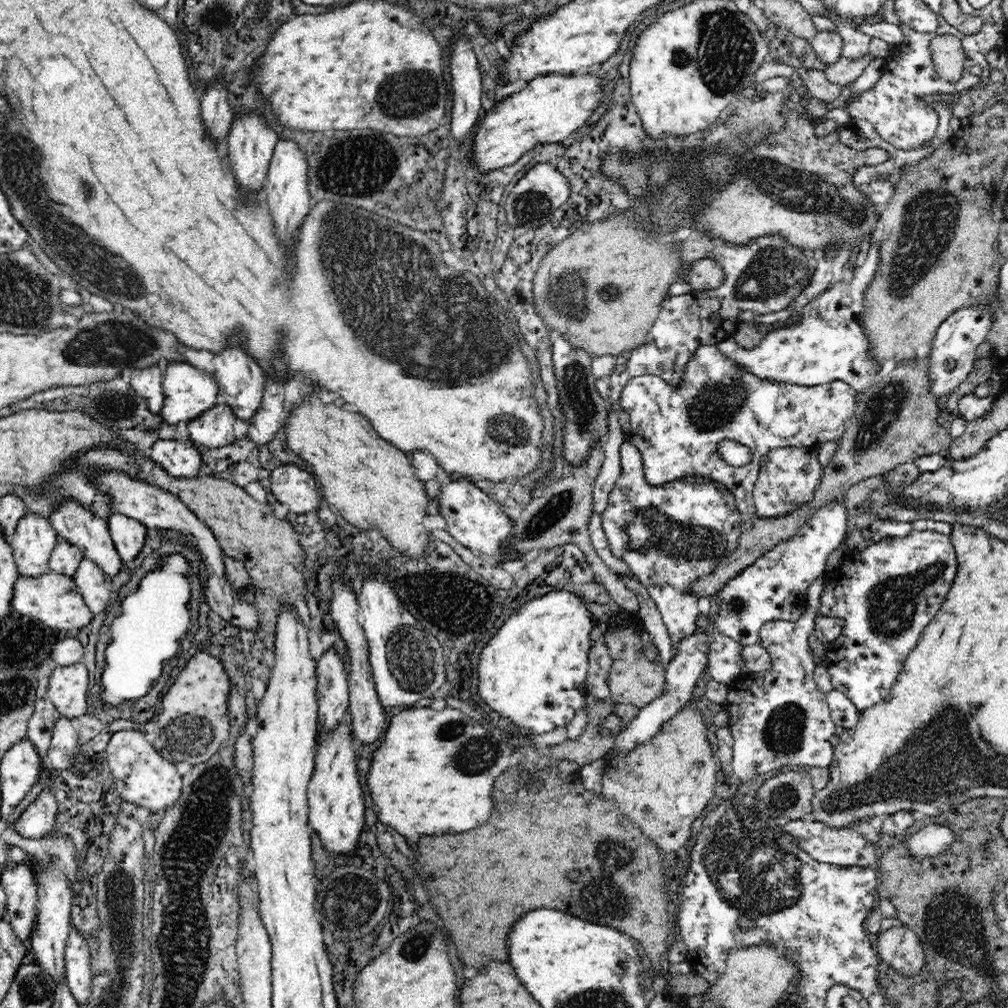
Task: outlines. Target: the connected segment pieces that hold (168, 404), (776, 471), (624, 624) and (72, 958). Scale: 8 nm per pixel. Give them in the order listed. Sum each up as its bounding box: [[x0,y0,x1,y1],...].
[[160,363,218,426],[751,447,823,519],[603,608,666,709],[65,924,93,1006]]

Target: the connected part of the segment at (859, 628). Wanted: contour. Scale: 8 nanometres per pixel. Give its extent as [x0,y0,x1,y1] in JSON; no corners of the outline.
[820,529,959,711]

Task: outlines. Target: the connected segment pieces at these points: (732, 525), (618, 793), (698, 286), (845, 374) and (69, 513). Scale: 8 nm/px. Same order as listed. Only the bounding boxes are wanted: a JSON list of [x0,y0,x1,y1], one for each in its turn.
[[601,441,741,656],[602,702,718,853],[683,257,724,291],[718,246,880,394],[49,499,124,578]]

